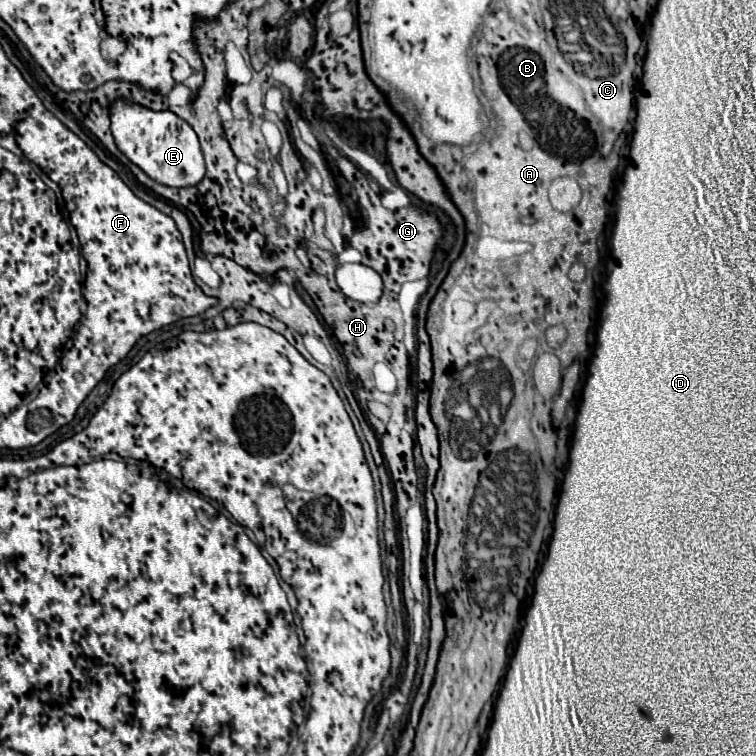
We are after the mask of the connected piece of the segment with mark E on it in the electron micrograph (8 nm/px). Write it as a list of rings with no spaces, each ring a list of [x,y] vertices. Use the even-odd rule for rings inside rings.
[[[118,99],[110,105],[110,131],[118,149],[148,177],[168,187],[192,187],[204,179],[206,167],[194,129],[172,111],[152,111]]]

